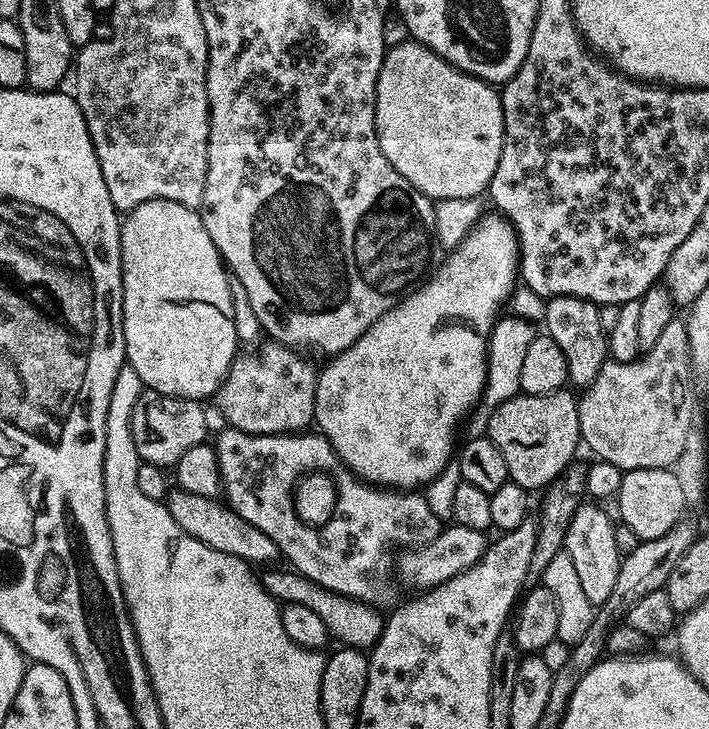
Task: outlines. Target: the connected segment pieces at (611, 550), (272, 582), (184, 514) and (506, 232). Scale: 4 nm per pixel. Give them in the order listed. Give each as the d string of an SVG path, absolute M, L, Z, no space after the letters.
M596 502L581 503L580 507L574 510L574 516L570 518L570 526L564 535L563 551L568 552L570 559L574 561L576 573L582 581L582 590L593 606L604 604L606 598L610 598L622 559L616 541L617 525L614 520L612 524L604 508L607 507Z
M273 567L271 570L268 570L273 570L273 572L268 572L265 576L262 576L262 585L265 591L269 592L276 601L283 602L284 604L301 604L302 606L308 607L309 610L314 610L314 614L318 614L318 618L322 618L322 622L326 622L326 630L328 631L329 637L331 637L333 641L340 640L336 642L339 642L341 645L361 650L371 650L378 642L378 638L384 629L385 621L385 617L382 615L379 607L365 604L362 600L351 600L349 596L339 596L336 592L331 592L322 586L318 586L313 580L307 580L306 577L298 571L289 570L287 567L284 567L285 569L275 568L276 567Z
M176 486L169 491L166 503L174 522L178 522L178 526L182 526L182 530L186 530L190 538L198 538L198 542L210 546L210 550L222 550L222 554L242 558L250 566L271 565L271 560L277 559L278 553L274 542L270 542L270 534L262 534L258 526L250 526L250 522L246 522L242 514L229 508L223 499L190 494Z
M481 215L479 222L472 227L470 234L466 234L466 238L460 243L460 246L451 249L445 255L448 257L445 258L444 265L442 265L442 260L439 267L429 275L428 279L416 291L408 293L389 312L382 314L382 318L378 318L378 322L374 322L374 326L370 326L370 330L366 330L366 334L362 334L362 338L358 338L358 342L354 342L354 346L350 346L346 351L329 359L327 361L329 364L325 368L319 369L316 377L316 401L312 411L315 427L334 446L336 457L357 478L367 483L397 490L416 490L421 486L427 486L453 459L454 448L452 452L452 443L456 440L456 427L463 422L464 415L466 415L466 420L469 413L473 411L471 408L475 404L481 403L484 383L488 377L488 336L492 333L492 328L495 326L498 317L505 311L503 308L506 308L506 305L511 301L512 293L518 287L518 273L520 271L520 243L516 237L514 226L505 216L491 215Z

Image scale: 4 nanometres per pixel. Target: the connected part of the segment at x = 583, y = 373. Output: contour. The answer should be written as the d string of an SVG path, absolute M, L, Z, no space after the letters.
M553 296L544 305L543 327L546 334L562 346L562 354L566 354L566 370L569 381L577 384L580 390L592 384L598 378L598 370L609 360L608 333L602 326L600 308L586 298L573 296Z

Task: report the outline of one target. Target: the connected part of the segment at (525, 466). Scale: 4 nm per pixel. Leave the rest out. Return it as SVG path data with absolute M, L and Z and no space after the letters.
M568 390L545 396L518 394L502 402L502 406L491 409L486 420L486 435L498 450L502 450L511 483L529 490L544 490L568 471L575 461L572 459L576 456L576 447L579 449L582 444L579 409L577 397L572 397Z

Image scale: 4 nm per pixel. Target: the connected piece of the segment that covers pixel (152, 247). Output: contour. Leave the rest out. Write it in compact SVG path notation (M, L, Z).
M169 200L142 202L142 206L132 209L123 217L120 226L120 261L122 262L122 326L124 327L124 355L127 367L132 368L134 374L138 374L145 389L153 392L201 402L207 401L207 396L208 399L215 397L220 389L220 383L227 378L232 364L236 361L238 341L234 326L234 302L230 298L230 282L228 281L230 273L224 261L220 259L220 251L214 246L210 234L206 234L206 226L199 211Z

